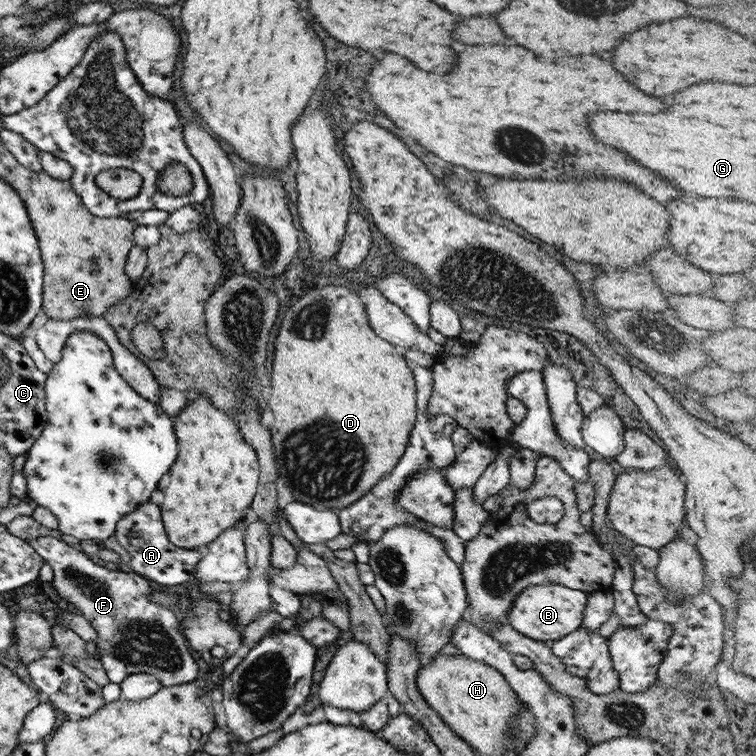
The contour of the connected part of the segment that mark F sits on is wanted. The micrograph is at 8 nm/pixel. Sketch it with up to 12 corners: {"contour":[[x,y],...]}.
{"contour":[[56,537],[28,541],[81,614],[108,682],[195,681],[179,615],[149,581]]}

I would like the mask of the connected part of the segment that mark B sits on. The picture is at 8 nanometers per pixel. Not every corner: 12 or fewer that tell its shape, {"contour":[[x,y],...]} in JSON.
{"contour":[[551,583],[514,596],[507,623],[543,643],[581,626],[586,595]]}

